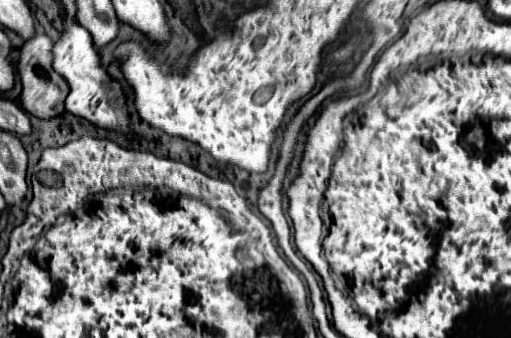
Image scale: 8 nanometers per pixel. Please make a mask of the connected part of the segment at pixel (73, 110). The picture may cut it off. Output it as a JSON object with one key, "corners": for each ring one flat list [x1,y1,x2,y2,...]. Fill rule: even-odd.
{"corners":[[66,22,64,32,60,34,60,38,52,48,52,68,70,86,70,94,66,98,66,110,70,114,86,118,100,128,110,128,122,134,130,134,126,98,122,94,122,86,110,80,110,76,100,66,100,56,96,52,96,46,92,44,90,32,84,26,76,22]]}

